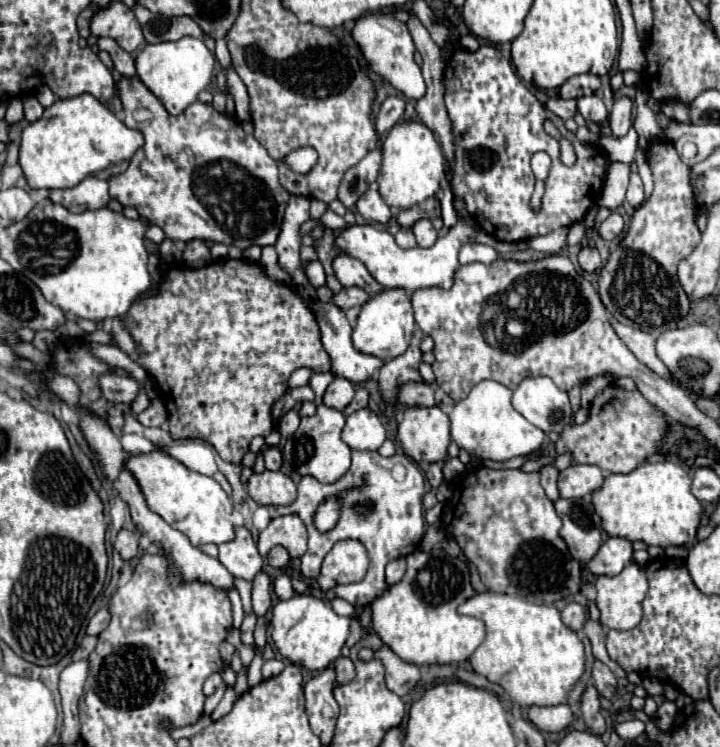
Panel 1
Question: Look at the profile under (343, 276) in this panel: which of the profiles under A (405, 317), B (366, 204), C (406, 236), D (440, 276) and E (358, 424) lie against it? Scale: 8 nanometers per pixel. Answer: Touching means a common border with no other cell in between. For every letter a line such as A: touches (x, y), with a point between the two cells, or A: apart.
A: touches (378, 292)
B: apart
C: apart
D: touches (365, 268)
E: apart

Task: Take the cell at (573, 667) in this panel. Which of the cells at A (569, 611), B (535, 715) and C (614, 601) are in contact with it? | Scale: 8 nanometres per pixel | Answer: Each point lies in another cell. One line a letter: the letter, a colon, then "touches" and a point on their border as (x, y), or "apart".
A: touches (569, 626)
B: touches (545, 706)
C: apart

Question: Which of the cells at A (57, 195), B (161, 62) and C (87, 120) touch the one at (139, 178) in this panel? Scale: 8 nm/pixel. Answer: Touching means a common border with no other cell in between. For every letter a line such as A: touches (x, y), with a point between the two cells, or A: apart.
A: touches (108, 188)
B: touches (160, 100)
C: touches (135, 151)

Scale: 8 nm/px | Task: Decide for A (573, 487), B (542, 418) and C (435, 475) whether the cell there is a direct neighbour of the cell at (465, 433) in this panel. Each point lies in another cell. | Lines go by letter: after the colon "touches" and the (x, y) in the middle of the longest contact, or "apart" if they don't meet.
A: apart
B: touches (524, 416)
C: apart

